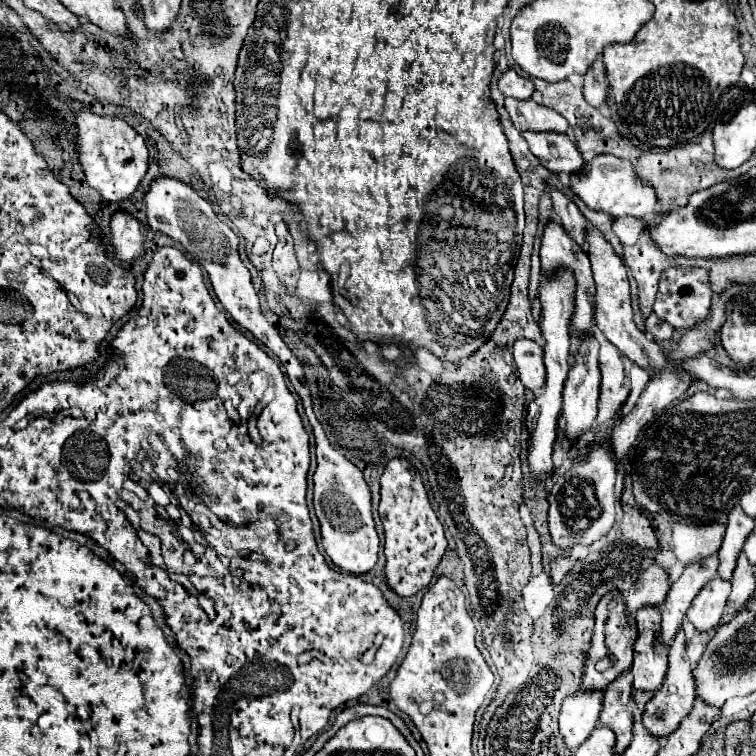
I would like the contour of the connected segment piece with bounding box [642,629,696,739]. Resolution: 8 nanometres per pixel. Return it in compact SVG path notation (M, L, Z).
M682 629L676 633L676 637L670 643L668 659L670 659L670 665L668 665L666 679L664 679L662 687L656 691L656 695L648 701L644 717L642 717L644 727L650 733L656 733L656 737L660 737L660 739L664 739L668 733L672 733L672 729L676 729L676 725L680 725L680 721L690 713L694 699L696 699L696 685L694 685L690 661L686 657L686 635Z

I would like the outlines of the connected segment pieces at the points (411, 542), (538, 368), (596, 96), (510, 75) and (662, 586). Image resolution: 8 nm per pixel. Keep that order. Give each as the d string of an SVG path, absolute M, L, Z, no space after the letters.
M392 459L380 477L382 499L380 499L380 519L384 525L384 555L386 555L386 583L398 597L410 597L420 589L428 587L436 567L440 565L446 551L444 529L430 507L428 493L422 485L422 477L406 459Z
M518 339L514 345L514 361L520 373L520 379L526 389L540 393L546 383L546 369L542 361L542 347L530 339Z
M596 59L584 75L584 99L592 107L602 107L606 103L606 91L608 91L608 83L604 75L604 63Z
M508 69L500 81L498 81L498 89L504 93L504 97L514 97L514 99L530 99L534 89L534 83L526 77L520 77L514 69Z
M650 565L642 573L642 577L630 587L630 591L624 593L624 603L628 607L628 613L634 615L638 609L646 605L660 607L664 603L668 589L670 589L668 573L658 565Z

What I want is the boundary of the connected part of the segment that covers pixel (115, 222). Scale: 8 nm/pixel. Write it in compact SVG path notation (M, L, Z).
M114 213L112 221L112 247L116 249L118 259L132 263L136 257L144 253L144 235L140 231L138 219L128 213Z

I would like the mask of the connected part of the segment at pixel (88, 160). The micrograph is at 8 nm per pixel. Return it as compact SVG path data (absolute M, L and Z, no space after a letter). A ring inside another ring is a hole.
M80 107L76 111L74 125L78 129L74 147L88 185L96 189L106 201L116 203L128 199L138 189L148 169L148 149L142 135L136 133L124 119L98 115L90 107Z

